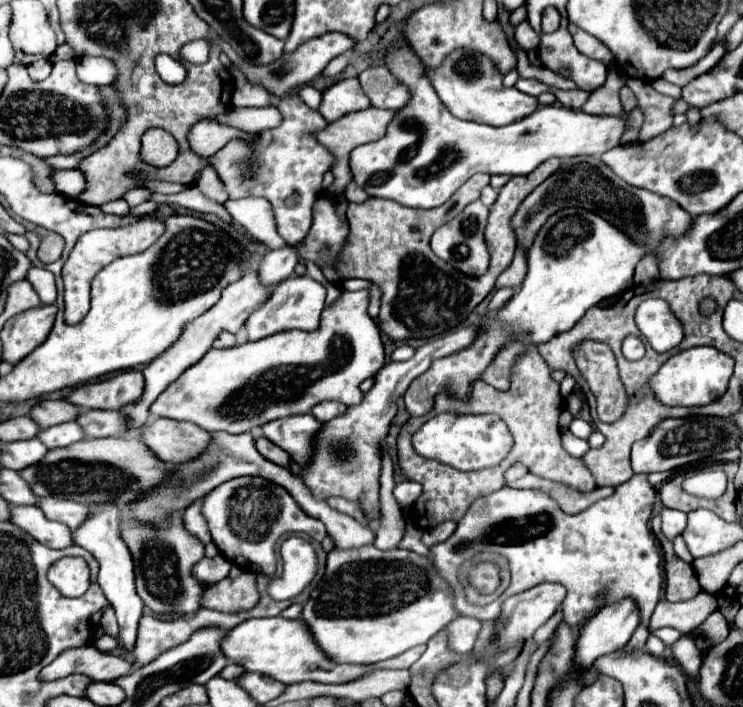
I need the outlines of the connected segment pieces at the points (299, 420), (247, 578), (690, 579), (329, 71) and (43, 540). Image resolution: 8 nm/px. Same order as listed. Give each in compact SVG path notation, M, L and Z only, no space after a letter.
M312 414L290 416L290 420L272 420L260 430L268 440L284 448L292 460L296 460L298 464L306 464L312 452L310 440L314 438L314 432L320 430L320 422L314 420Z
M242 572L238 578L224 578L208 586L202 594L200 604L218 612L242 612L250 610L258 602L256 576L252 572Z
M656 524L652 530L654 530L654 534L660 540L660 546L664 550L664 570L666 570L664 596L666 596L666 600L668 602L682 602L682 600L694 598L698 594L698 580L694 576L692 566L682 562L680 558L676 558L674 550L666 542L666 538L662 536L660 528L656 528Z
M342 54L342 56L338 56L338 58L334 58L326 68L324 68L324 76L336 76L338 72L342 72L344 70L344 66L346 66L346 62L348 62L348 58Z
M12 506L10 508L10 522L34 536L40 544L46 544L48 548L66 548L72 542L70 528L60 522L46 520L44 514L34 506Z

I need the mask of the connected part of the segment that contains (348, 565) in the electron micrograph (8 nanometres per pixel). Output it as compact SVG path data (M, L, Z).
M362 546L350 550L334 548L328 552L326 572L320 584L312 590L310 600L302 608L302 622L310 626L314 642L336 664L378 664L394 658L408 648L426 644L436 632L446 628L458 616L448 584L434 572L430 558L422 558L410 550L378 550Z

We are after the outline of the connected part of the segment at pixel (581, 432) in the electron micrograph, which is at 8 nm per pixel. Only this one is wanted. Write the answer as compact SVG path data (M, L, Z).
M574 418L574 420L572 420L572 424L570 424L570 432L572 432L572 434L576 434L578 438L588 438L588 436L590 436L590 432L592 432L592 426L590 426L588 422L580 420L580 418Z

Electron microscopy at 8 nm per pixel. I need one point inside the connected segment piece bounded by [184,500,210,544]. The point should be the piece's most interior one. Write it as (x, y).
(195, 524)

